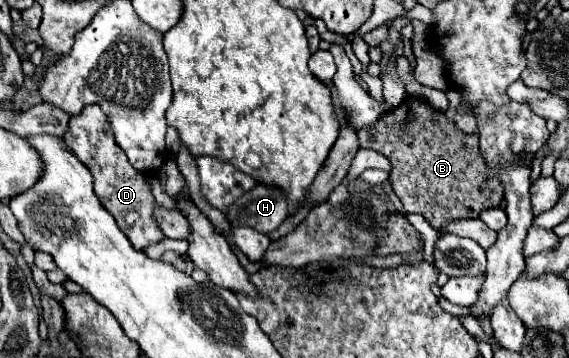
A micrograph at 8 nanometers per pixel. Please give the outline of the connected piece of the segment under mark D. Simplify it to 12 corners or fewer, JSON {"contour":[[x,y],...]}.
{"contour":[[90,105],[64,141],[134,249],[162,241],[144,175]]}

